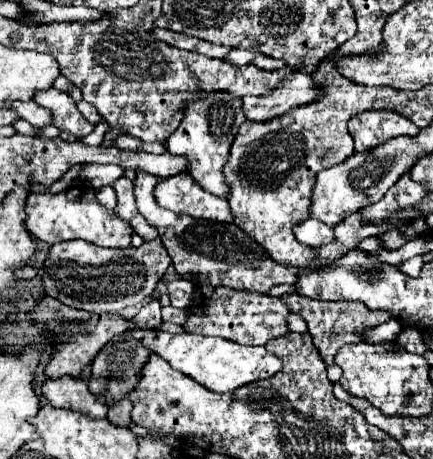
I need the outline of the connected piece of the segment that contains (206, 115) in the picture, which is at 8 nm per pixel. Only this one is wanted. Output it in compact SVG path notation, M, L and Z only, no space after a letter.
M211 93L207 99L199 99L187 105L185 119L167 139L167 149L169 153L183 155L187 159L187 173L193 175L195 183L217 197L227 197L229 187L223 177L223 167L229 159L229 147L243 121L245 115L239 97L233 97L229 93Z

